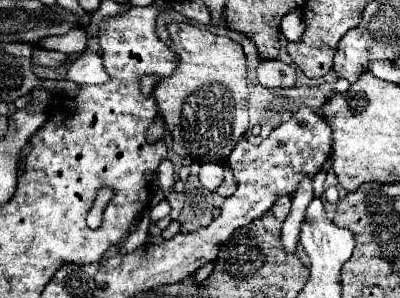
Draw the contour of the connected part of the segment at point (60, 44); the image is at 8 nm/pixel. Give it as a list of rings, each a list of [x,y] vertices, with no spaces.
[[[71,28],[67,34],[61,34],[61,36],[45,36],[39,44],[43,48],[59,50],[63,54],[83,52],[83,48],[87,44],[87,34],[85,34],[83,28]]]

